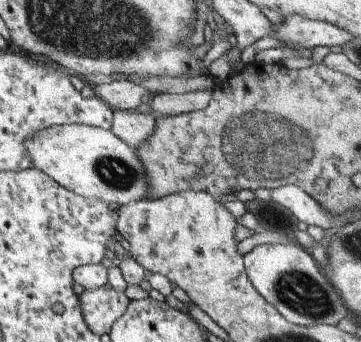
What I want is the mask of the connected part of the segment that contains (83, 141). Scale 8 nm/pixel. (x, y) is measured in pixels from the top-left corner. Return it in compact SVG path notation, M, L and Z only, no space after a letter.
M74 123L50 126L24 140L24 146L34 167L84 198L98 198L117 206L150 198L144 166L135 149L110 129Z

